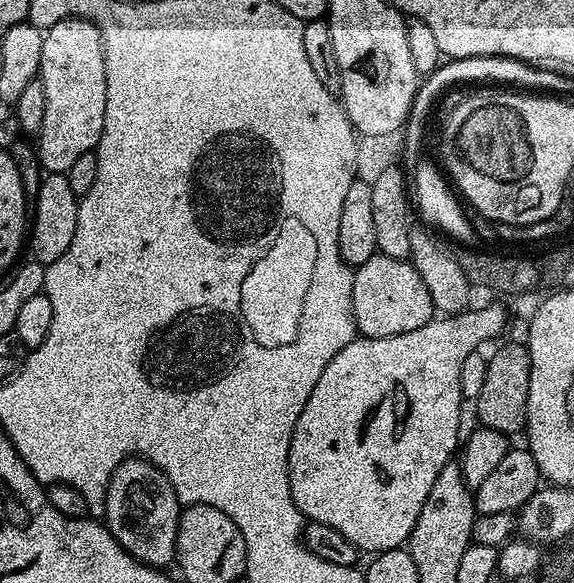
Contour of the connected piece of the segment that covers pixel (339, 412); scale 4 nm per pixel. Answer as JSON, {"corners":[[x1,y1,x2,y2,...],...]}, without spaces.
{"corners":[[489,303,486,307,474,306,455,315,435,317,427,325,415,329,411,333,399,333,391,337,352,339,347,349,339,349,327,369,323,369,323,377,315,389,311,389,311,397,307,397,307,405,303,405,303,413,299,413,299,421,295,421,295,433,291,437,289,450,289,480,291,481,291,497,295,497,295,505,301,510,306,520,323,525,331,525,331,529,339,529,347,541,357,546,358,552,380,553,404,548,409,541,411,529,415,529,415,521,419,521,419,509,423,509,423,501,427,501,427,493,431,493,431,485,435,485,435,477,443,473,445,466,458,454,461,431,461,390,459,389,459,372,463,361,471,357,471,353,484,348,488,339,493,339,501,330,506,330,505,311,497,303]]}

